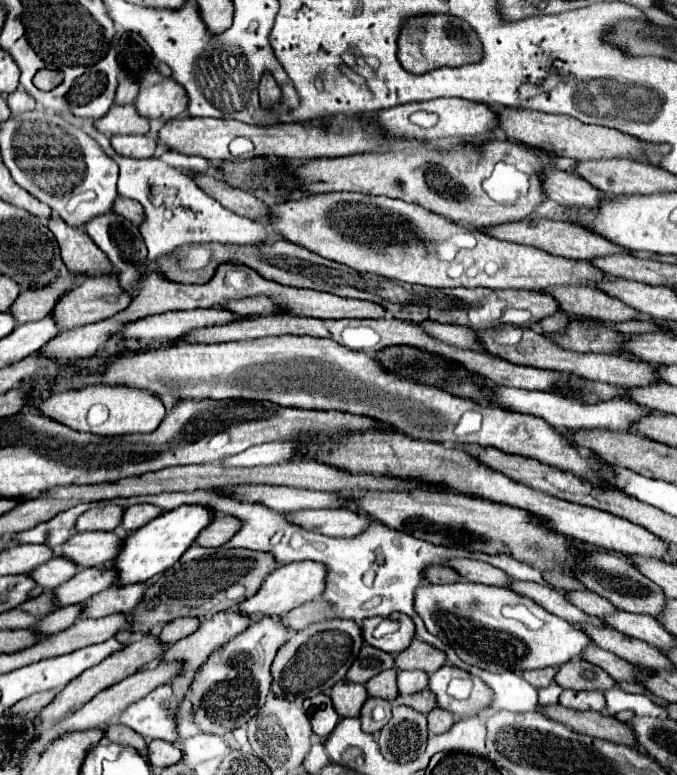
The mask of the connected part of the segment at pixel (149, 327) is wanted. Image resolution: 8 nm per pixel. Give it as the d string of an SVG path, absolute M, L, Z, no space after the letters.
M197 308L197 310L173 310L165 314L155 314L131 322L123 330L123 338L139 338L145 346L161 346L167 344L189 330L197 330L201 326L219 326L235 322L237 318L223 308Z

